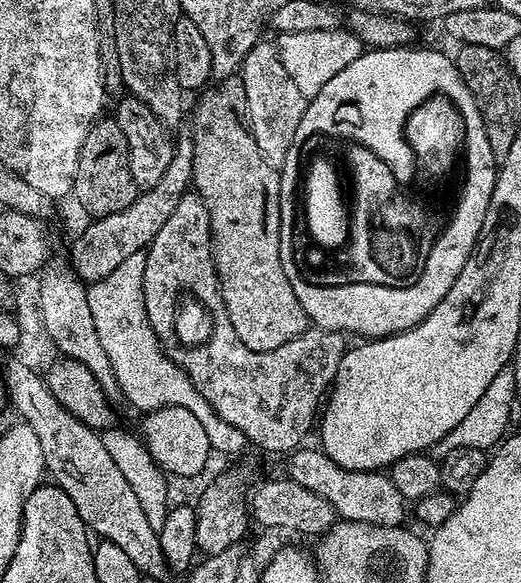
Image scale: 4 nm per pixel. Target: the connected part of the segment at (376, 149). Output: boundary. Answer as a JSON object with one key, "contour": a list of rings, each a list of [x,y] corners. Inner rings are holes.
{"contour":[[[406,45],[404,47],[365,49],[362,50],[359,57],[355,57],[355,61],[351,61],[351,65],[347,65],[347,69],[335,73],[335,77],[331,77],[331,81],[327,81],[327,85],[323,85],[323,89],[319,89],[319,93],[306,102],[305,116],[303,121],[299,121],[299,130],[295,132],[295,141],[291,141],[291,149],[287,149],[287,161],[279,169],[281,176],[281,244],[279,245],[279,257],[283,265],[283,273],[287,273],[287,281],[291,281],[291,289],[295,289],[295,297],[299,297],[299,305],[303,305],[305,315],[309,318],[313,327],[340,331],[348,333],[350,336],[352,336],[351,334],[361,335],[357,337],[364,337],[366,340],[382,339],[385,335],[397,335],[400,331],[409,331],[416,323],[423,321],[431,313],[431,309],[435,309],[435,305],[439,305],[439,301],[443,301],[443,297],[447,297],[447,289],[451,289],[451,285],[455,285],[455,277],[459,277],[459,269],[463,269],[463,265],[479,237],[479,229],[483,229],[483,217],[487,213],[487,205],[491,201],[491,193],[495,189],[499,160],[491,153],[491,144],[487,142],[487,133],[483,129],[483,117],[479,117],[479,109],[475,105],[475,101],[471,97],[463,77],[459,77],[456,62],[450,56],[448,59],[441,51],[428,51],[425,47],[417,46]],[[437,87],[441,87],[443,91],[447,91],[450,95],[453,95],[453,98],[457,99],[457,103],[460,103],[462,110],[465,111],[465,118],[469,124],[469,183],[465,189],[465,197],[461,200],[461,207],[458,207],[456,219],[453,220],[449,231],[445,233],[444,239],[441,239],[440,243],[437,244],[437,250],[433,251],[433,256],[429,259],[428,266],[425,268],[425,275],[422,275],[421,282],[417,283],[417,287],[413,287],[413,290],[391,291],[386,290],[385,287],[373,287],[373,283],[353,283],[353,279],[349,279],[349,267],[353,267],[353,263],[361,263],[361,251],[365,251],[365,255],[373,255],[373,247],[361,247],[361,243],[373,243],[373,235],[361,235],[361,231],[373,231],[373,227],[369,227],[369,219],[373,219],[373,215],[369,215],[369,211],[373,211],[373,199],[369,199],[369,195],[365,195],[365,183],[369,183],[369,179],[373,179],[373,187],[377,187],[377,183],[381,183],[381,179],[377,179],[377,167],[384,167],[385,169],[390,167],[391,170],[397,171],[397,175],[402,178],[409,175],[409,170],[415,167],[413,151],[405,139],[405,122],[409,114],[424,101],[425,95],[429,95],[429,92]],[[369,155],[390,156],[391,162],[377,163],[377,159],[369,159]]]}

